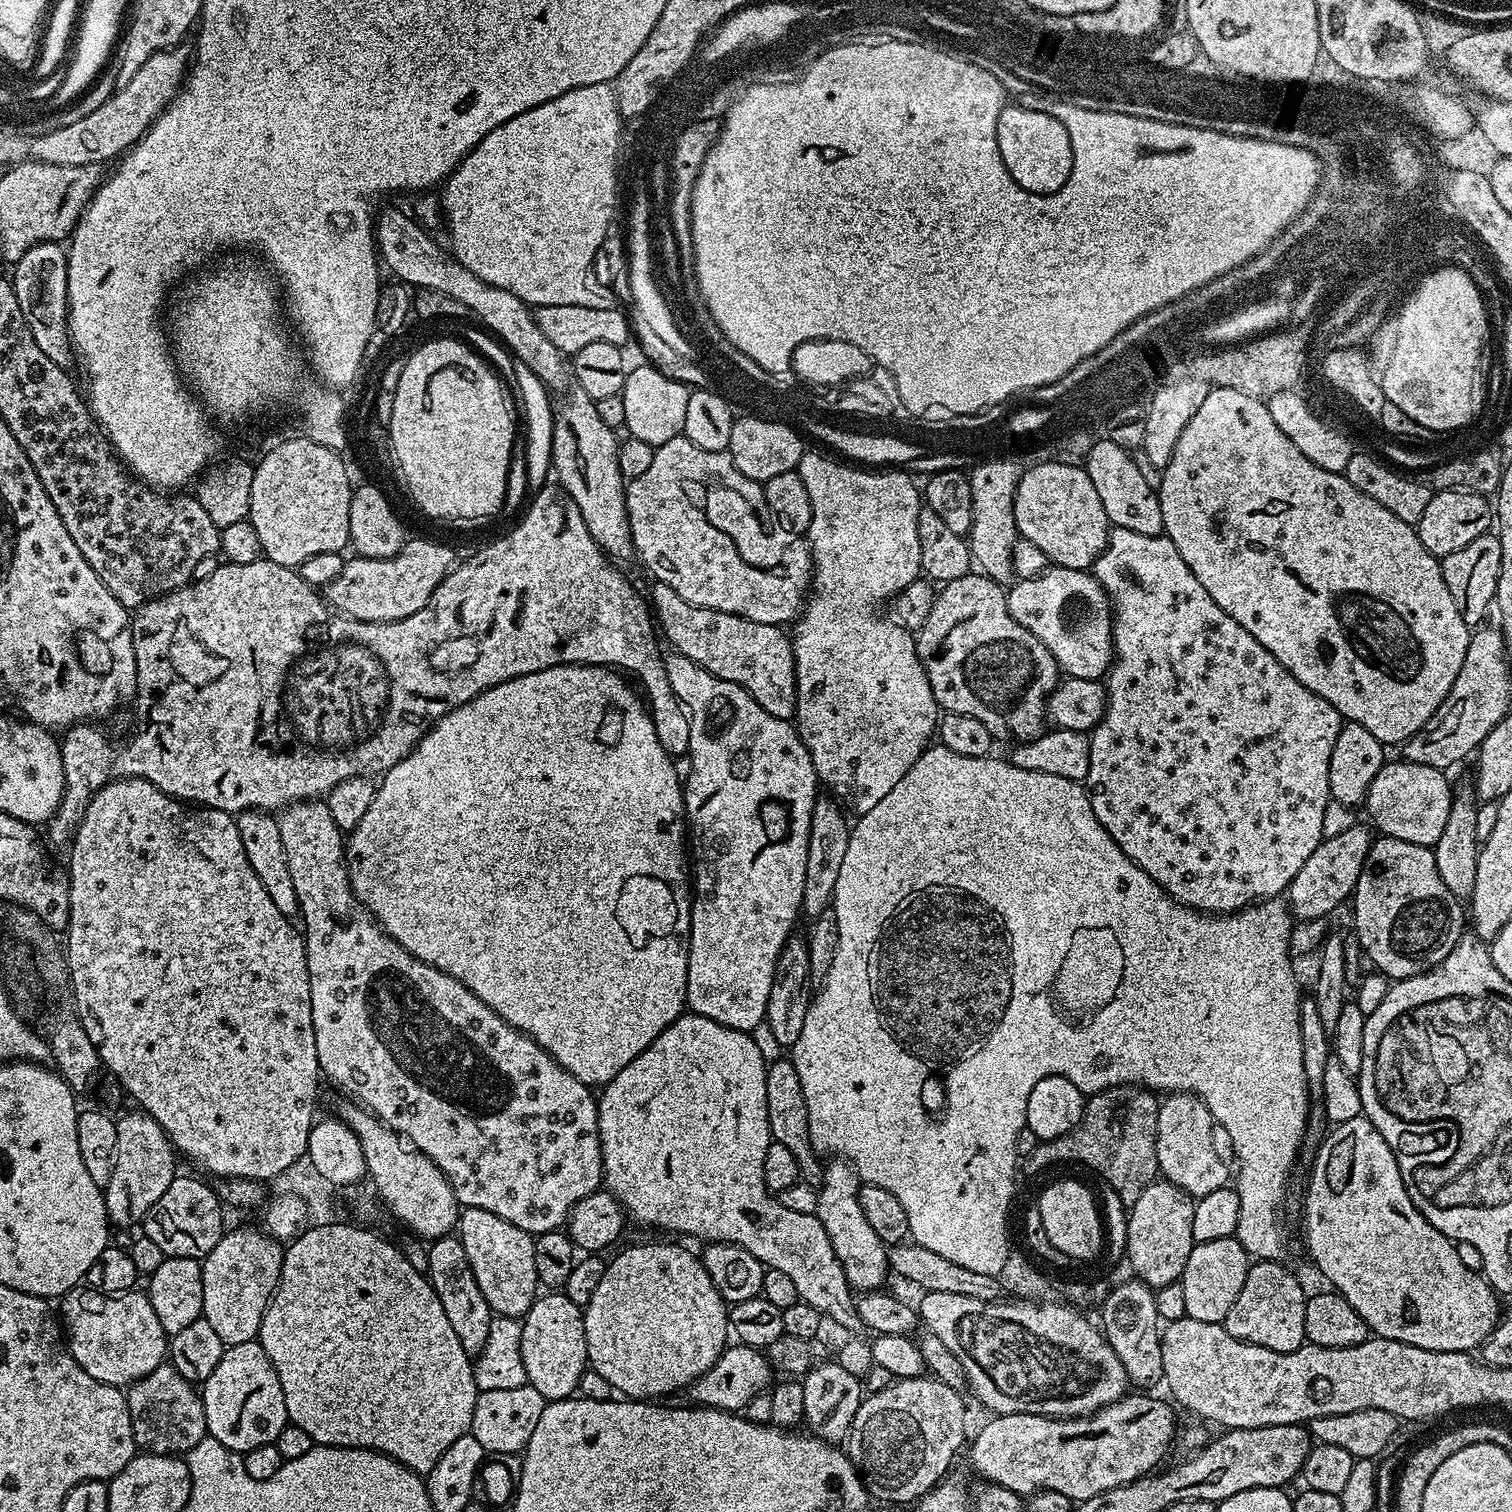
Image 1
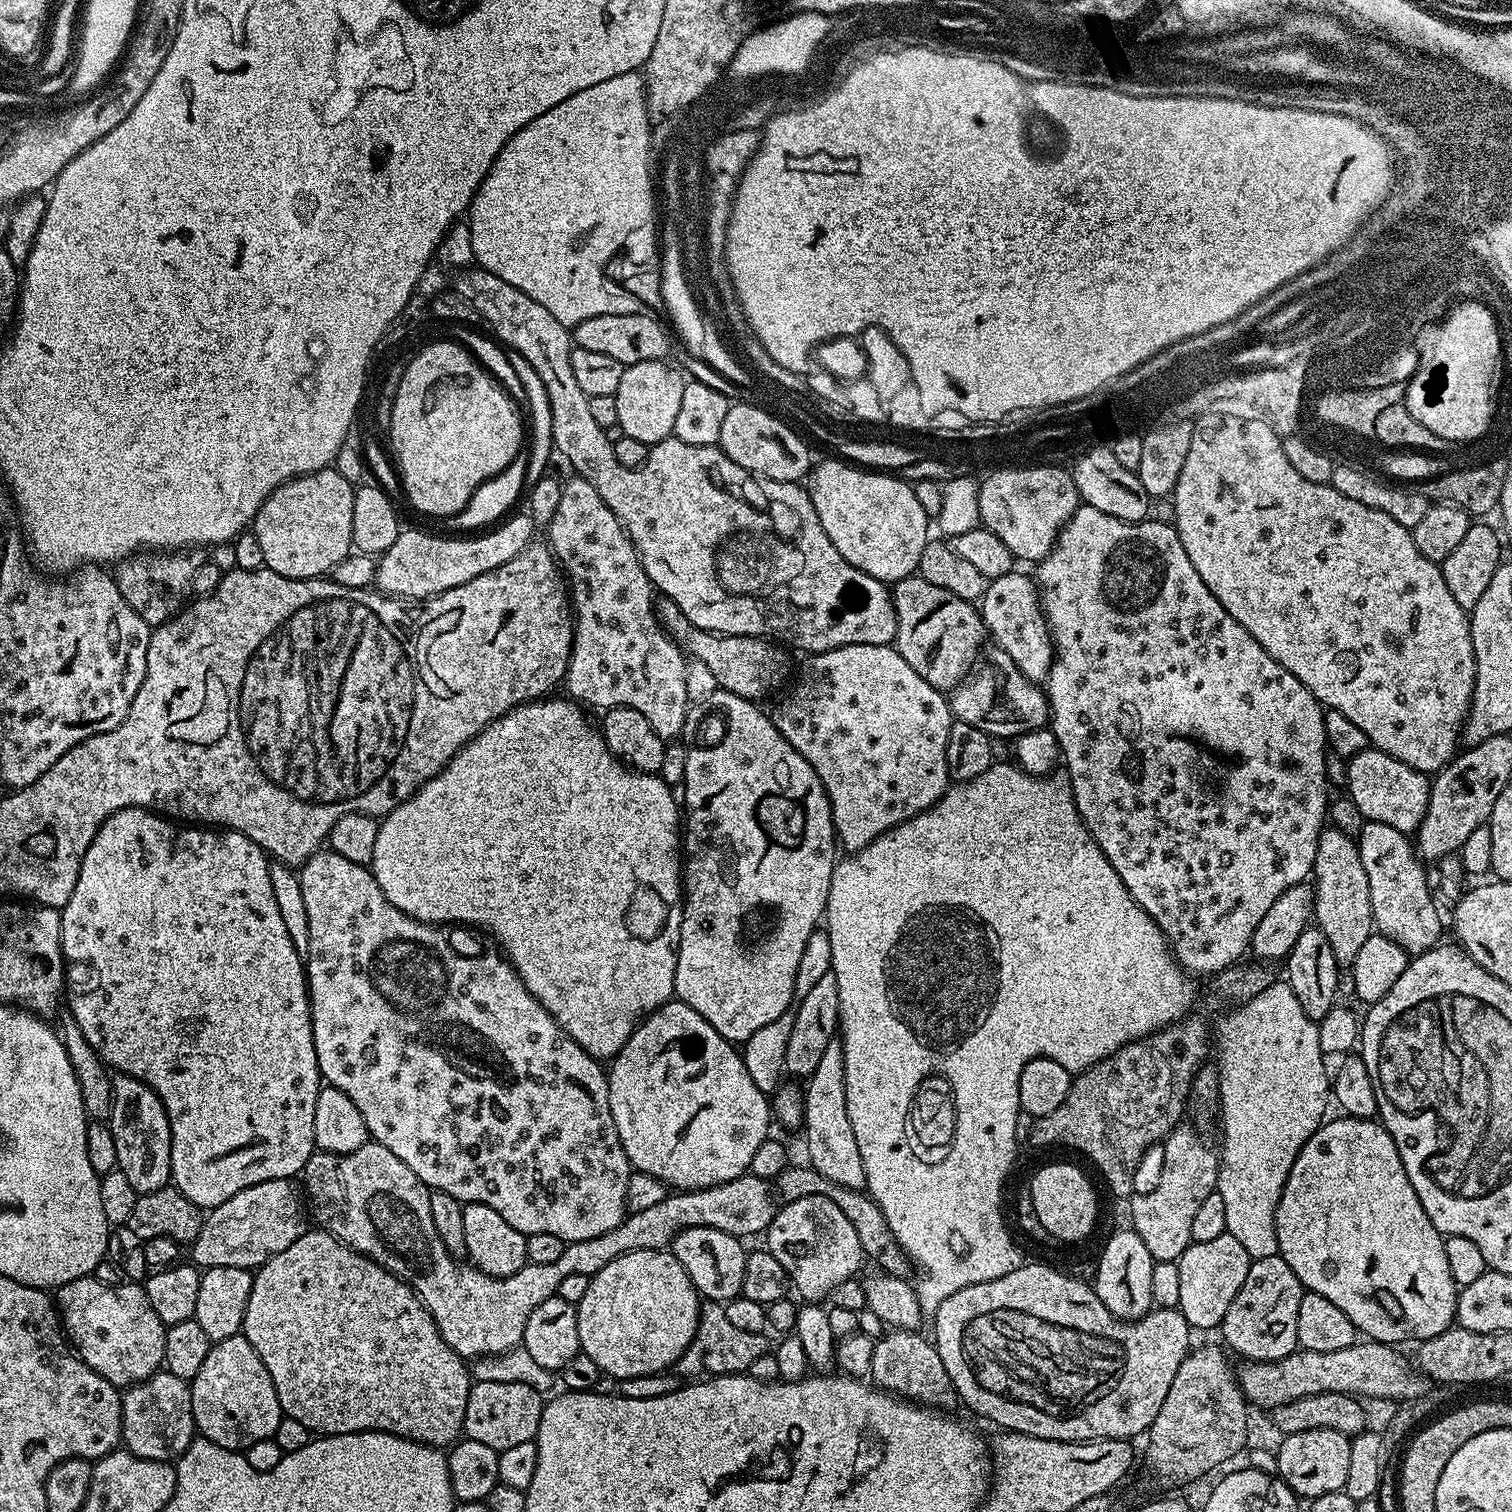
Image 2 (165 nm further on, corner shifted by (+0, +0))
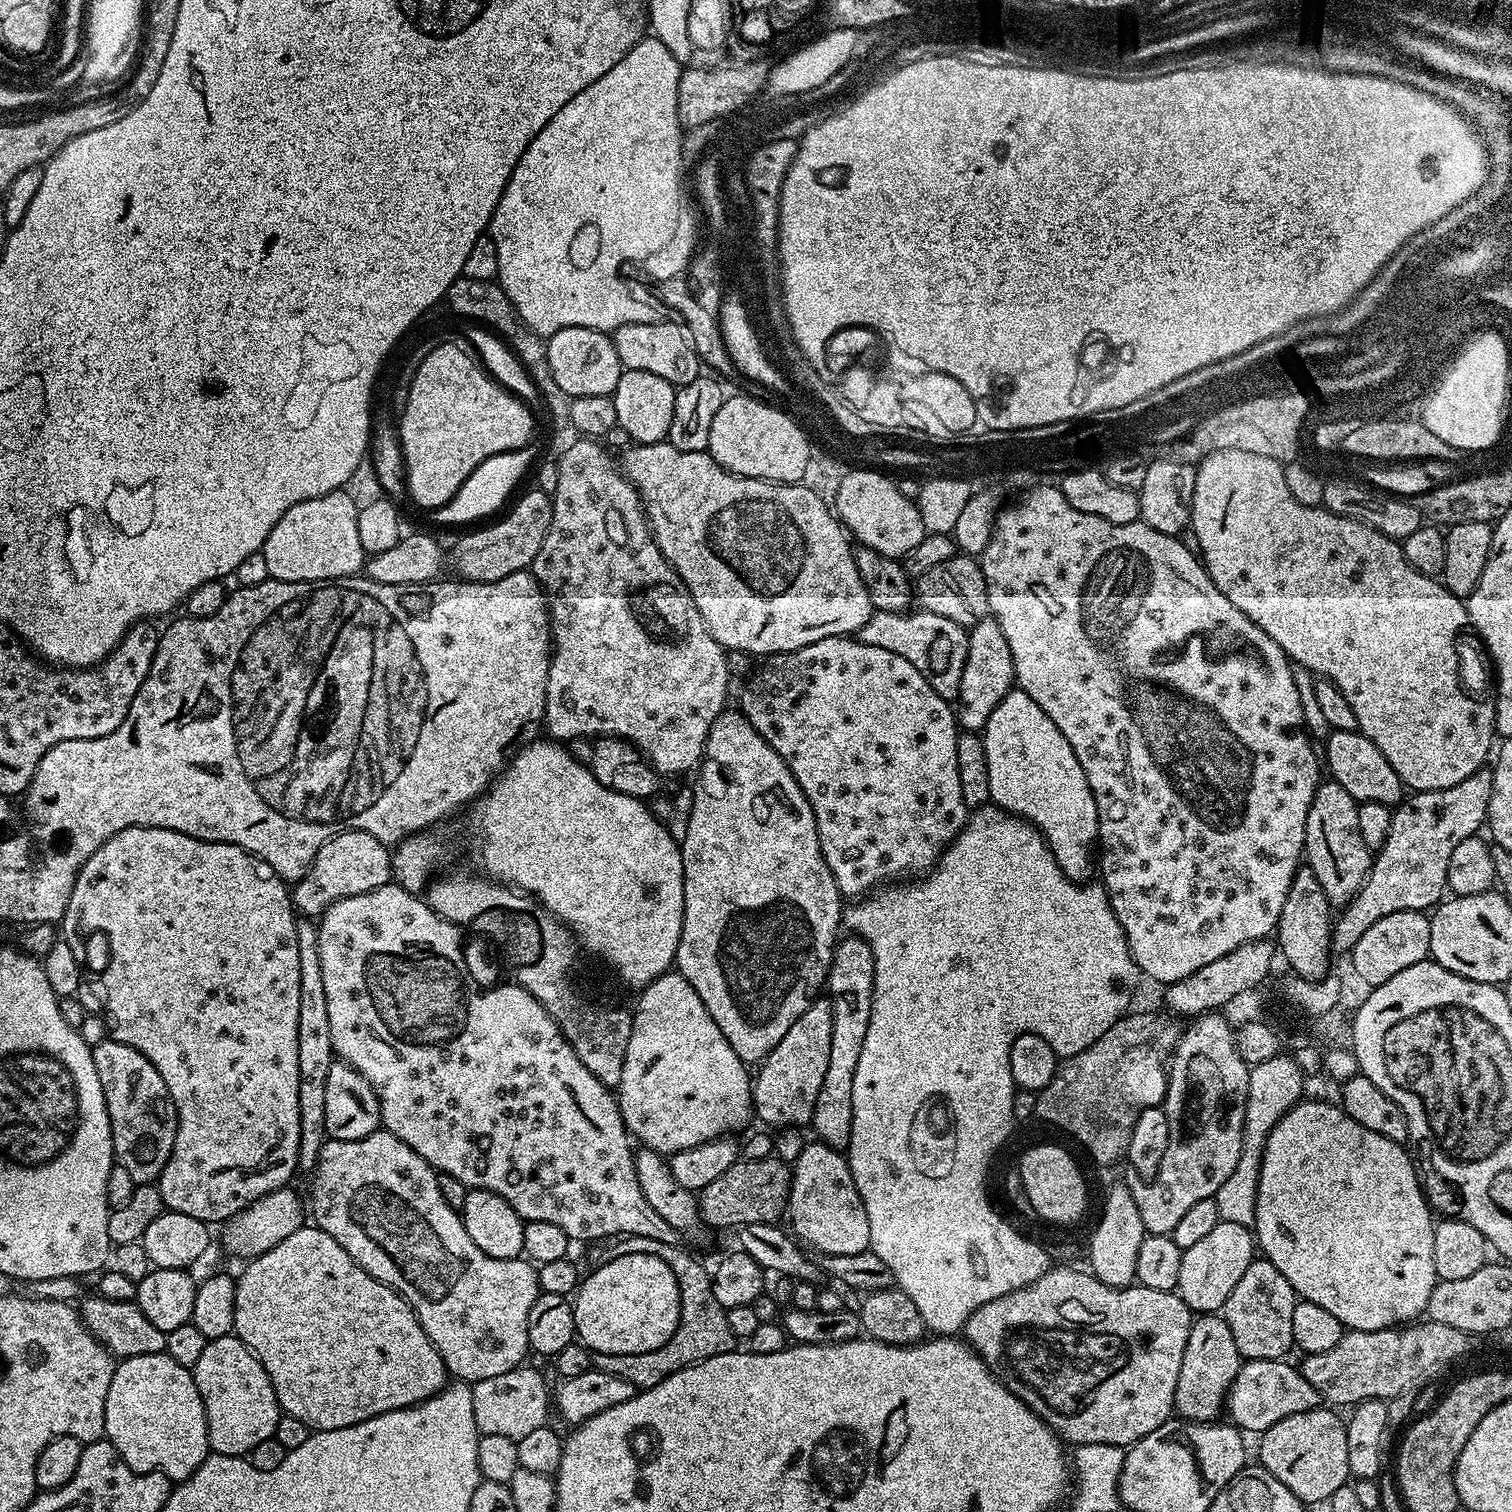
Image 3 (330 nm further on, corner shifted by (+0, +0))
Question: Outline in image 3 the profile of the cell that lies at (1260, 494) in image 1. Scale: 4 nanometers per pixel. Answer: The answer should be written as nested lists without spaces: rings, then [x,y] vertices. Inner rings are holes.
[[[1218,449],[1196,464],[1195,470],[1190,532],[1196,535],[1195,547],[1214,586],[1218,586],[1218,590],[1222,590],[1222,594],[1226,594],[1226,598],[1230,598],[1230,602],[1234,602],[1234,606],[1238,606],[1238,610],[1242,610],[1242,614],[1246,614],[1246,618],[1254,622],[1254,626],[1266,630],[1266,634],[1270,634],[1270,638],[1274,638],[1274,642],[1282,646],[1292,664],[1301,664],[1314,677],[1334,682],[1334,686],[1338,686],[1338,690],[1346,694],[1350,710],[1354,710],[1358,731],[1370,742],[1374,742],[1378,750],[1386,756],[1403,787],[1412,792],[1446,790],[1450,786],[1458,786],[1458,782],[1466,782],[1470,774],[1481,771],[1494,752],[1494,741],[1497,739],[1494,726],[1496,712],[1488,712],[1484,704],[1472,704],[1472,700],[1468,700],[1468,697],[1464,697],[1464,692],[1456,688],[1452,628],[1456,628],[1456,624],[1470,624],[1465,601],[1444,587],[1437,577],[1414,570],[1414,566],[1410,566],[1406,558],[1401,541],[1392,540],[1361,520],[1334,514],[1323,506],[1302,506],[1302,502],[1298,502],[1298,498],[1290,494],[1290,486],[1286,486],[1284,464],[1274,458],[1240,449]]]

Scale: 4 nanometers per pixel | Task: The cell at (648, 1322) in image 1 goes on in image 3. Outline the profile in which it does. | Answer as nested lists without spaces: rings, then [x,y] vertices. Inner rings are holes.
[[[631,1252],[591,1270],[593,1272],[589,1276],[587,1273],[583,1277],[572,1306],[576,1336],[580,1344],[592,1354],[646,1354],[670,1342],[670,1334],[674,1334],[680,1321],[680,1295],[674,1270],[670,1270],[662,1258]]]

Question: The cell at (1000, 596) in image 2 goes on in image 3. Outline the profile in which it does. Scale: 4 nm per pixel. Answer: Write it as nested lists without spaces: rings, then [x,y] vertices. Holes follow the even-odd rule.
[[[991,618],[976,621],[968,633],[966,666],[962,670],[958,703],[954,708],[959,727],[966,732],[979,733],[994,706],[1004,700],[1006,693],[1013,691],[1015,679],[1014,658],[998,622]]]

